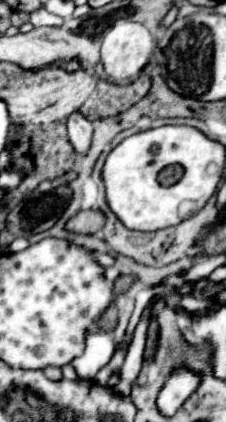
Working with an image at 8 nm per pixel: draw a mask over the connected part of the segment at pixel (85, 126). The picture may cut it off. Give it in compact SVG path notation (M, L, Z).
M79 111L73 112L67 120L67 135L71 145L79 155L89 151L91 145L91 133L93 133L93 123L83 117Z

